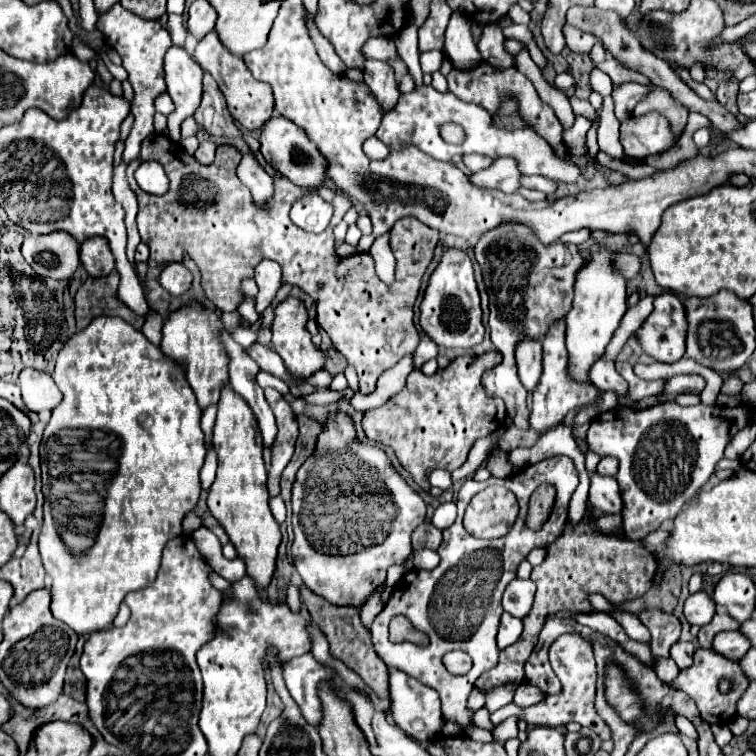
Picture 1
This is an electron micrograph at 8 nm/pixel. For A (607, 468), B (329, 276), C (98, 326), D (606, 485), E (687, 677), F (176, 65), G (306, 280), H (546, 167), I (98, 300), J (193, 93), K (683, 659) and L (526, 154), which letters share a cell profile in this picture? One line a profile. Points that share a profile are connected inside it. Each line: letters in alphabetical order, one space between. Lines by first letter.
A
B G
C
D
E
F J
H L
I
K

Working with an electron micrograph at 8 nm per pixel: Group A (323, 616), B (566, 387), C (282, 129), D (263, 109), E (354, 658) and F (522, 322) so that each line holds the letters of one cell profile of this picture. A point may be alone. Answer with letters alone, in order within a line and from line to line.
A E
B
C
D
F

